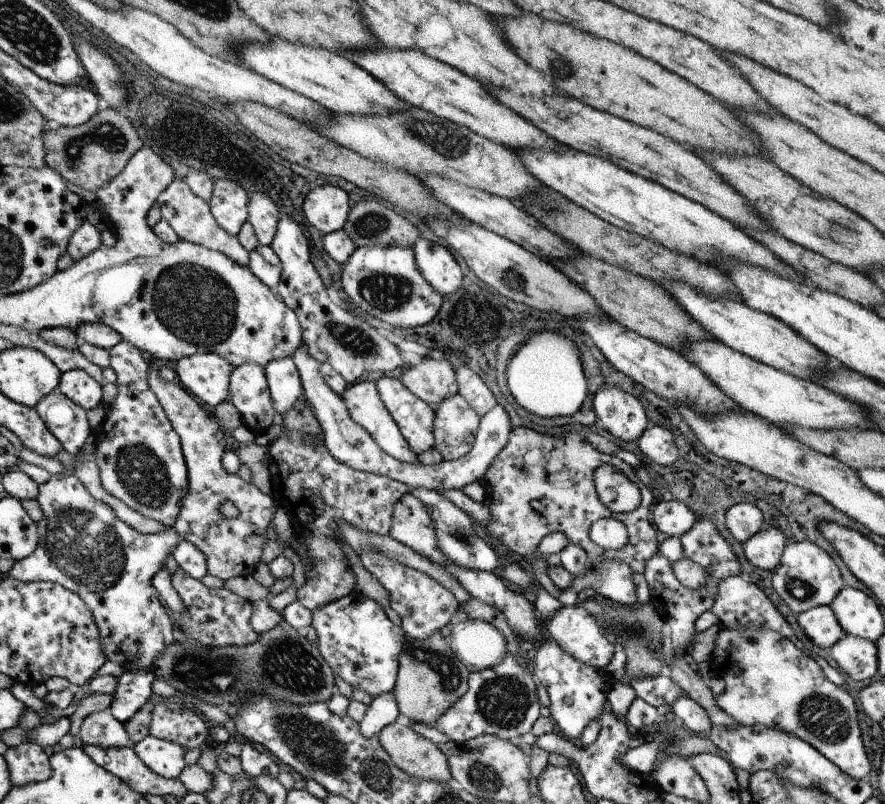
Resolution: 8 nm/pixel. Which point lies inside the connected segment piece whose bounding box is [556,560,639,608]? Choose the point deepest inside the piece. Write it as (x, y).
(612, 581)

